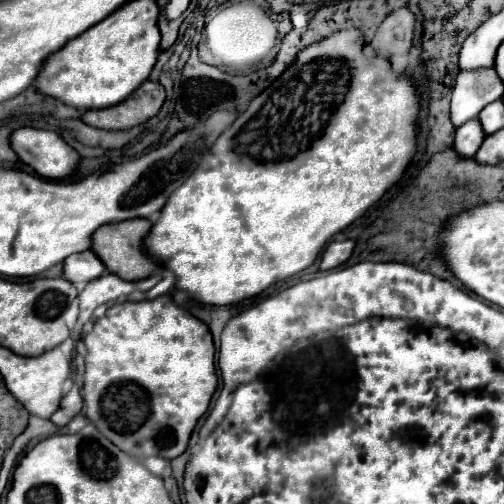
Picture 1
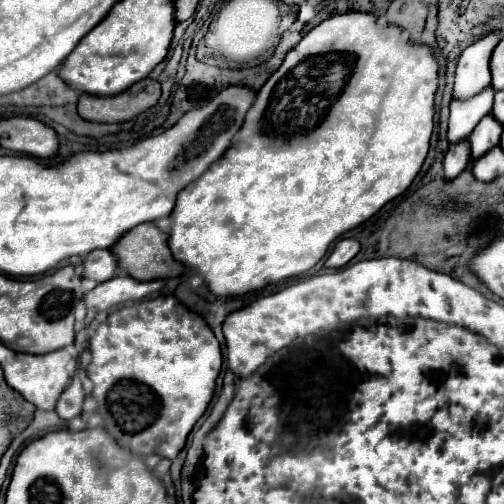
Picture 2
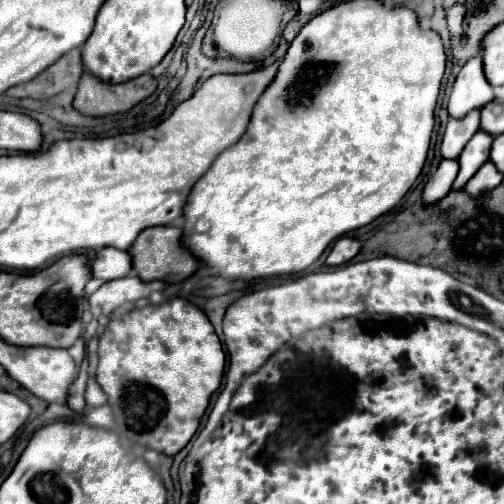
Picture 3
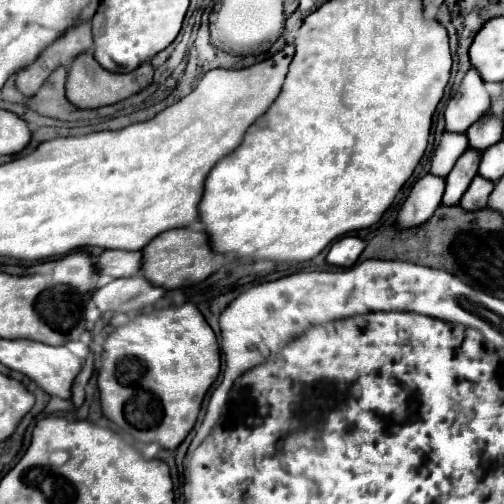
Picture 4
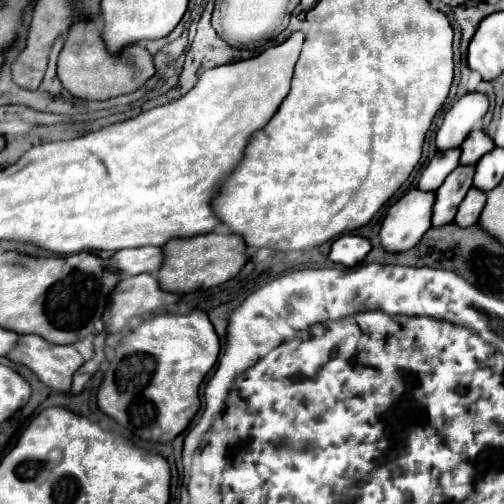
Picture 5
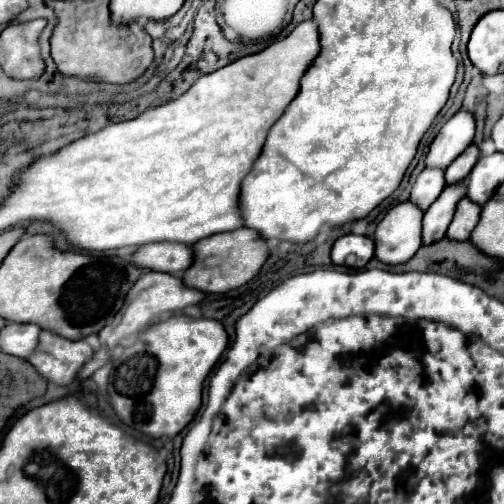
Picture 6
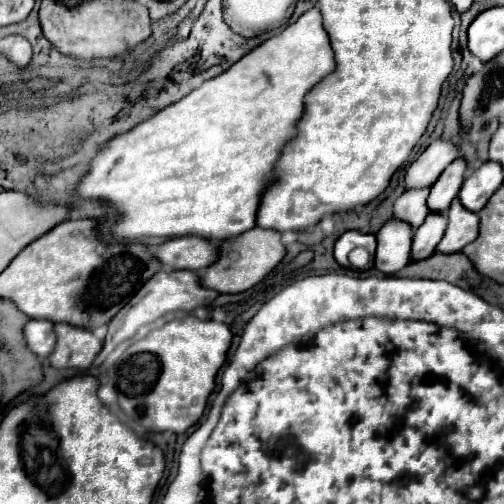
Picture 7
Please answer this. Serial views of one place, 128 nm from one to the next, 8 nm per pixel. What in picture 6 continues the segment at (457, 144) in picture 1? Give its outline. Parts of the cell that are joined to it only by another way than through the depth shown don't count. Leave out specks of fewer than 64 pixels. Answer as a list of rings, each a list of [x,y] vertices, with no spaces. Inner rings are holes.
[[[410,200],[396,204],[376,228],[376,256],[386,264],[410,260],[422,244],[422,216]]]

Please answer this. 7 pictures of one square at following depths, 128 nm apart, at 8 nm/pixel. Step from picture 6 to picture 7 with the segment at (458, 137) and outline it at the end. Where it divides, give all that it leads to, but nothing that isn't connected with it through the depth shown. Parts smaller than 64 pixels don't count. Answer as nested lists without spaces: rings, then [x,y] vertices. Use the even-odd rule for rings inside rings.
[[[448,138],[434,140],[416,162],[410,164],[406,172],[406,188],[420,188],[430,186],[438,180],[438,176],[444,172],[444,168],[454,162],[460,154],[458,144],[454,144]]]

